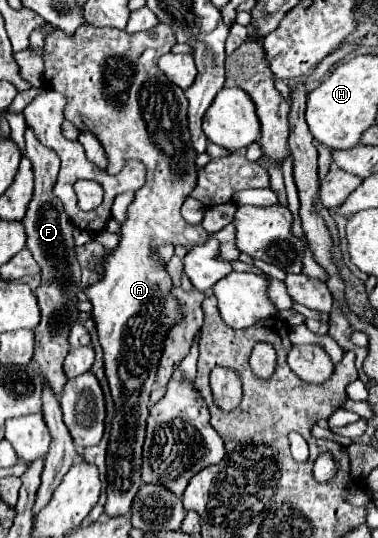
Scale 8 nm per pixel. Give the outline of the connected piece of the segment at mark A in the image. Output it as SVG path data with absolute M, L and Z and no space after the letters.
M88 23L80 25L74 35L64 33L62 29L54 29L44 37L44 81L50 89L56 89L68 97L64 117L76 125L82 133L94 133L102 143L108 155L108 173L116 175L130 159L138 159L146 165L146 185L136 191L136 199L130 205L128 219L120 227L120 243L108 255L108 267L100 283L94 283L86 289L88 299L92 301L92 317L96 321L98 339L104 349L104 365L108 383L112 389L112 397L116 403L116 417L112 421L110 443L108 443L108 501L106 513L112 515L128 515L132 507L132 499L140 487L140 459L142 459L142 443L146 433L146 417L148 417L148 395L156 381L158 359L162 357L162 343L172 325L182 319L182 309L178 299L174 299L172 277L166 271L166 263L158 257L158 247L164 243L180 243L186 247L196 247L206 243L210 237L204 227L188 227L188 223L180 215L180 207L186 197L196 187L196 157L194 147L190 143L190 131L186 123L188 99L184 91L170 83L162 71L158 71L158 59L176 45L174 33L166 23L158 23L154 29L140 33L126 33L114 27L90 27Z

